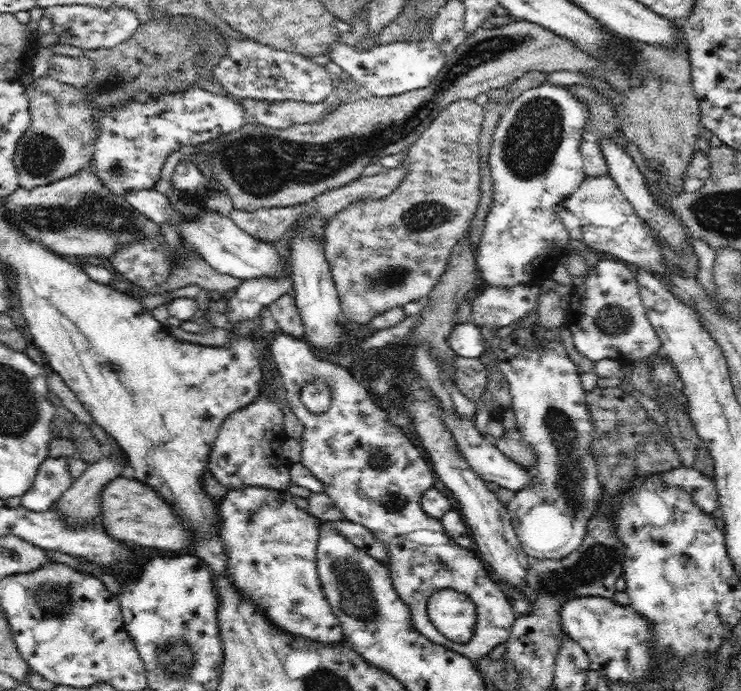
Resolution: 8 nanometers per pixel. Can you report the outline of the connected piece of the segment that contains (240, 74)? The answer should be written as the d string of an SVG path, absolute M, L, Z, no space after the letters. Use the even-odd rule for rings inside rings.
M224 35L228 48L226 55L214 68L214 79L224 87L228 94L238 97L238 99L255 99L266 101L290 100L309 104L319 104L333 92L332 76L324 67L314 64L310 57L304 57L294 52L276 50L267 44L256 42L252 39L234 39Z

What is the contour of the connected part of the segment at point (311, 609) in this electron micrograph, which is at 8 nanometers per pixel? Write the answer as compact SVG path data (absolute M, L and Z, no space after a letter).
M246 486L229 490L220 499L220 536L228 553L228 575L232 585L244 595L246 601L258 605L272 625L289 634L304 636L322 644L340 644L345 641L342 626L332 613L317 572L319 518L307 509L296 507L292 498L294 495L288 489L280 491L263 486Z

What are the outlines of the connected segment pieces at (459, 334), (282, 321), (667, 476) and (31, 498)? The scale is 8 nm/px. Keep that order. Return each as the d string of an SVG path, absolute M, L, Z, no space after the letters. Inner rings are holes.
M474 322L458 323L450 333L450 347L461 357L479 358L485 352L485 341L480 327Z
M294 293L282 295L268 307L281 332L294 337L294 339L303 338L304 327L299 310L295 305Z
M681 464L678 468L661 472L660 478L666 484L685 490L706 514L711 514L719 507L714 477L696 470L693 466L688 468Z
M48 457L40 465L40 470L28 489L21 496L21 505L36 511L48 510L72 486L73 477L68 471L66 457Z

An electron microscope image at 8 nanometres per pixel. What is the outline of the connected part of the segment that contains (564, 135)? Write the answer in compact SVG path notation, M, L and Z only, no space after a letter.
M551 81L544 82L537 88L530 88L522 92L516 99L510 101L502 110L500 121L493 135L490 154L488 154L488 165L490 165L490 176L492 177L493 200L490 211L485 218L484 230L480 237L480 242L475 250L476 268L480 270L482 278L489 286L512 288L519 284L538 285L544 279L550 278L550 274L559 264L560 258L567 254L570 235L557 215L558 206L564 203L574 192L577 192L585 179L583 169L583 158L579 147L587 133L587 123L589 122L586 106L569 92L569 88L558 84L551 84Z

